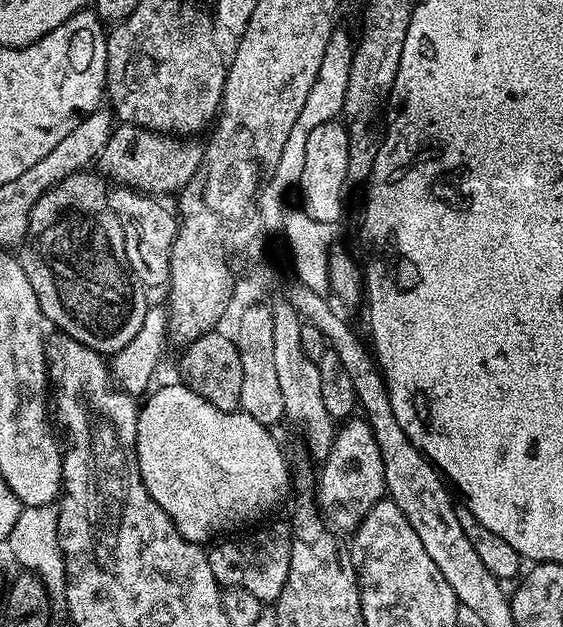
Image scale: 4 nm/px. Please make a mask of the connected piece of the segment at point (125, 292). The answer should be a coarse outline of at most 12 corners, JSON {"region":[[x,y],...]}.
{"region":[[92,170],[28,216],[45,321],[101,354],[150,307]]}

